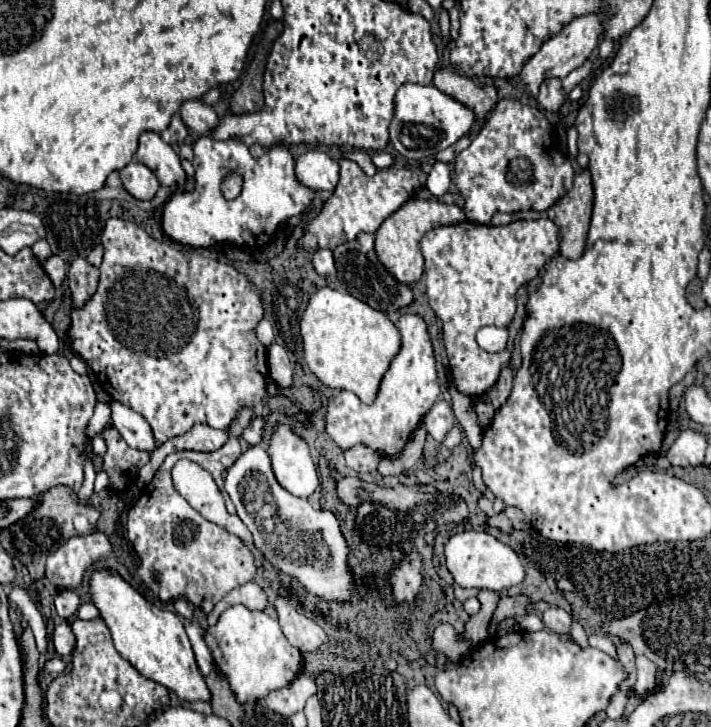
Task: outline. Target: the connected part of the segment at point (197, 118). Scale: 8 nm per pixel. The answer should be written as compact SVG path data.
M186 101L180 109L182 121L190 131L200 135L210 135L212 129L218 125L218 115L212 107L204 105L202 101Z

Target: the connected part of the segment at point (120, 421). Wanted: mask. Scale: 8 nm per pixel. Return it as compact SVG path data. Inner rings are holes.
M112 401L112 425L120 431L120 435L124 437L124 441L130 447L142 449L142 451L156 449L154 433L152 433L152 427L148 425L148 421L142 415L134 413L132 409L118 405L118 401Z

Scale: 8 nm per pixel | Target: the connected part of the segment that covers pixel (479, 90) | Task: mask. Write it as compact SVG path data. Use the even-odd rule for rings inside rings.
M436 69L434 85L442 93L470 105L480 119L484 119L496 105L496 89L492 85L480 85L454 69Z

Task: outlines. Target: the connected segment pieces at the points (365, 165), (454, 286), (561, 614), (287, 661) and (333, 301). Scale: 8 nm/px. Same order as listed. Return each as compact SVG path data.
M352 149L352 151L344 153L344 157L350 157L352 161L358 161L358 165L362 167L362 171L364 171L366 175L372 175L372 173L374 173L372 159L370 159L370 155L368 155L366 151L356 151L356 149Z
M550 219L514 221L494 227L472 221L430 229L422 241L428 301L442 321L442 337L450 361L450 373L458 391L466 395L486 393L500 375L510 353L486 353L476 343L476 331L484 325L508 327L516 313L516 291L532 281L546 261L558 253L558 227Z
M550 607L542 613L542 621L546 625L546 629L558 633L558 635L568 635L570 633L570 625L572 625L572 617L570 613L566 613L560 607Z
M244 605L228 607L216 625L204 629L206 645L216 669L224 673L238 703L254 703L276 689L284 689L302 671L302 653L284 637L278 619L266 611L250 611Z
M322 287L310 297L300 321L300 329L304 341L304 359L312 373L324 385L352 391L362 403L372 405L384 373L400 351L400 331L388 319L388 315L372 309L348 293Z

